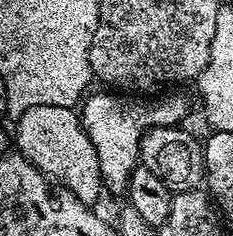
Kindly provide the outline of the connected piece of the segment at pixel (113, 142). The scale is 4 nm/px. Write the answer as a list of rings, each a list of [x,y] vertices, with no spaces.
[[[102,90],[90,96],[80,107],[82,128],[88,134],[100,162],[103,185],[118,194],[125,193],[130,172],[139,167],[138,151],[147,128],[172,128],[183,123],[190,100],[182,90],[162,90],[157,94],[115,94]]]

